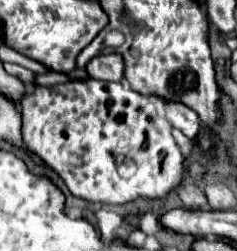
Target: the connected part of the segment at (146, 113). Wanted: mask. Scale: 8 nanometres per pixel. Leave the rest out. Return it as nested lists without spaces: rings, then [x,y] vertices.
[[[70,80],[64,84],[28,88],[20,100],[22,142],[50,164],[66,182],[68,190],[88,202],[124,204],[138,196],[166,196],[182,178],[184,156],[172,138],[170,122],[158,112],[150,96],[144,96],[128,84],[104,80]]]

